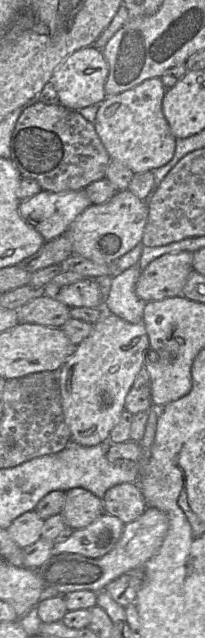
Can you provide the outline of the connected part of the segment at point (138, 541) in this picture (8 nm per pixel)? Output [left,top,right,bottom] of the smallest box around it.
[36,507,169,595]

